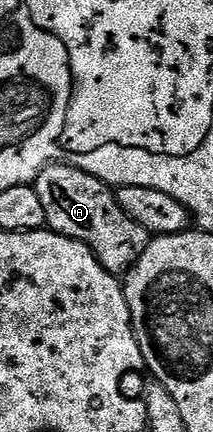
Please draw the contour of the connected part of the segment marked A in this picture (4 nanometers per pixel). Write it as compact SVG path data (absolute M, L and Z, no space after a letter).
M52 163L34 181L37 197L45 205L47 227L70 239L84 243L97 257L106 271L119 277L131 270L131 266L145 253L149 236L141 225L128 217L125 209L117 205L114 190L97 177L67 163Z

